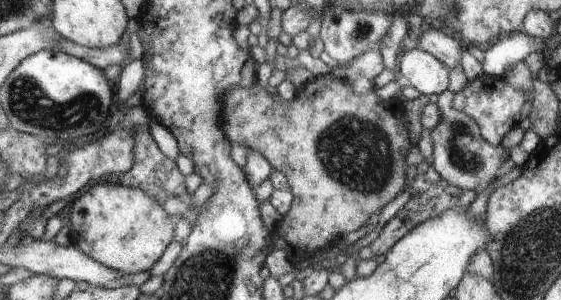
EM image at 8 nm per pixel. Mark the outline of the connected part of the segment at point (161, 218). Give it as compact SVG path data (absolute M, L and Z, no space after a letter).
M101 182L92 185L88 191L72 201L68 221L74 225L70 229L72 246L99 264L127 274L148 272L174 237L174 225L168 217L168 212L153 197L144 193L143 189L120 183Z

